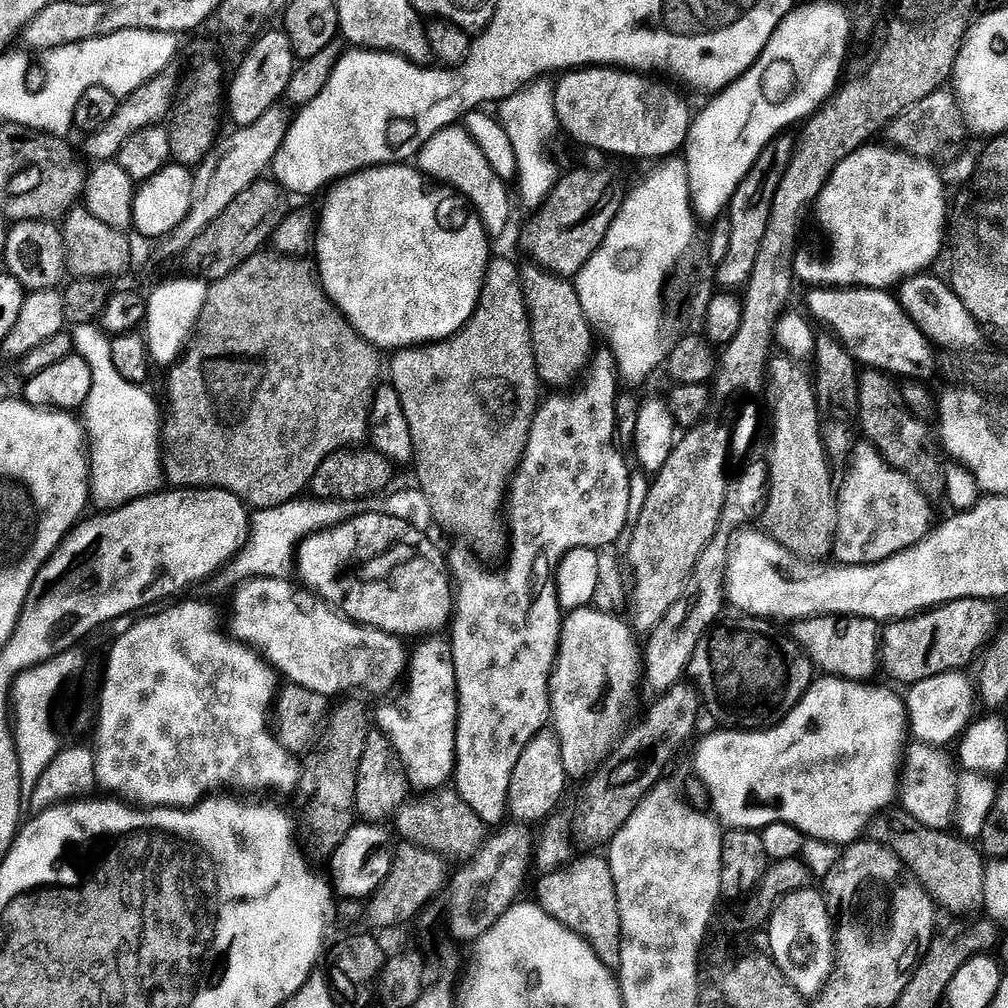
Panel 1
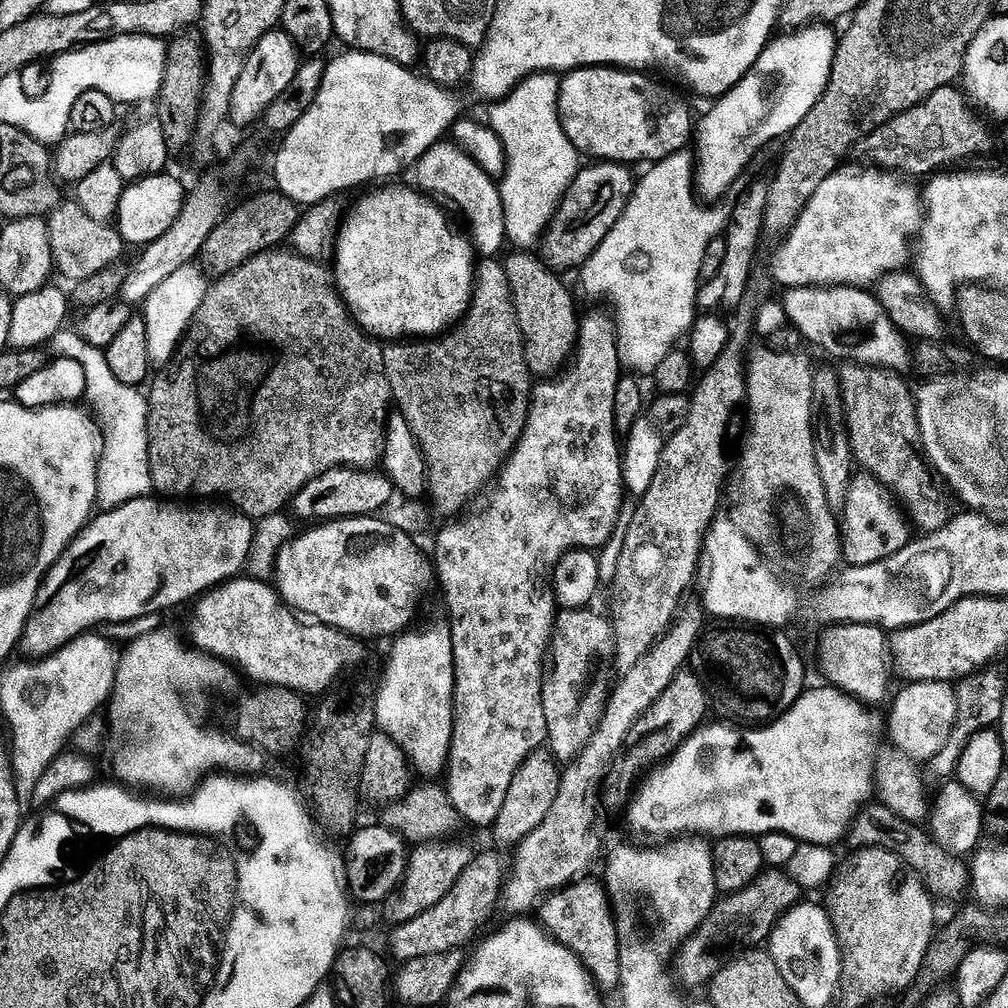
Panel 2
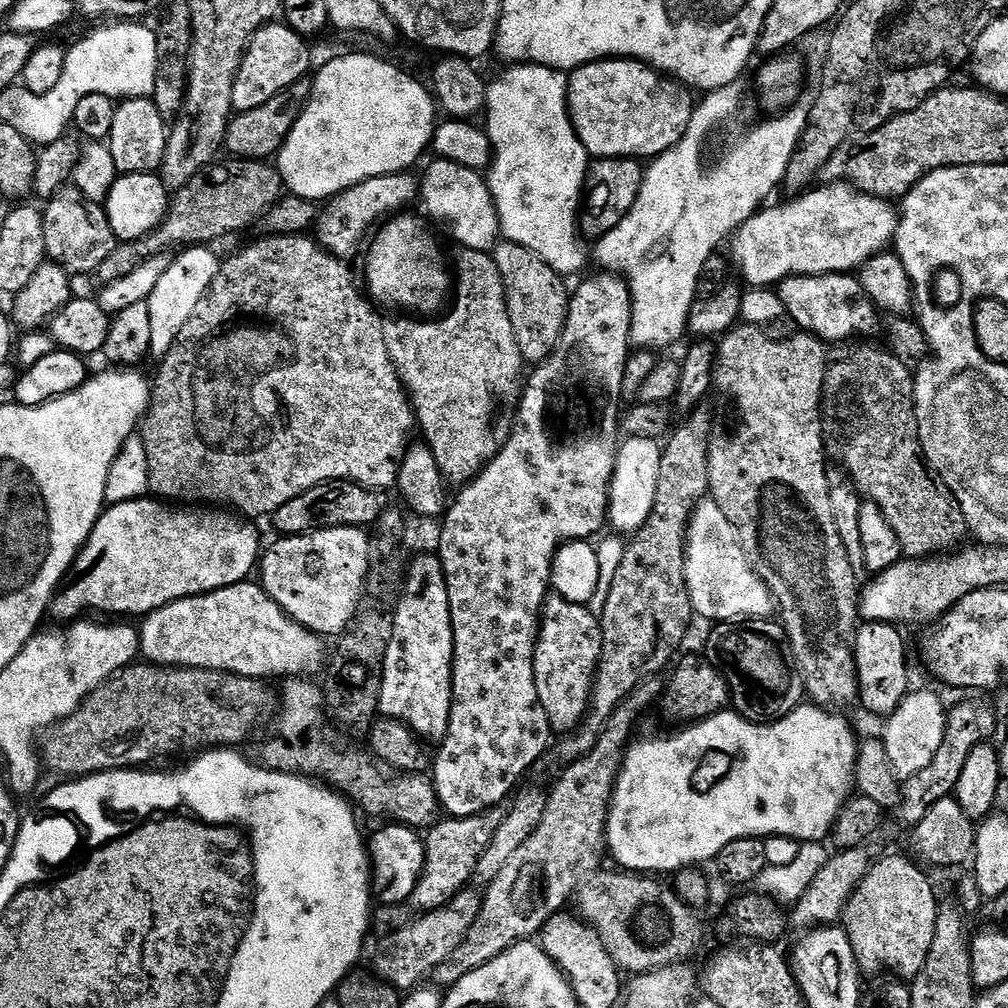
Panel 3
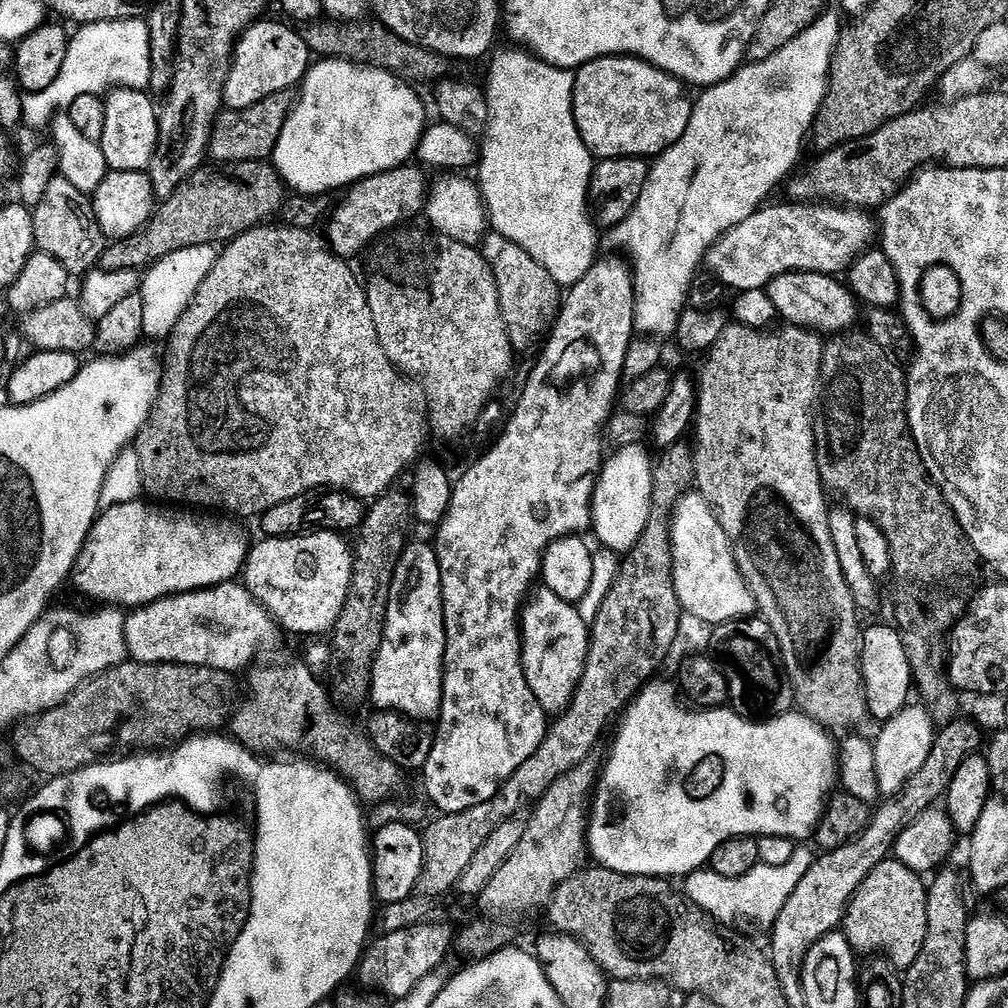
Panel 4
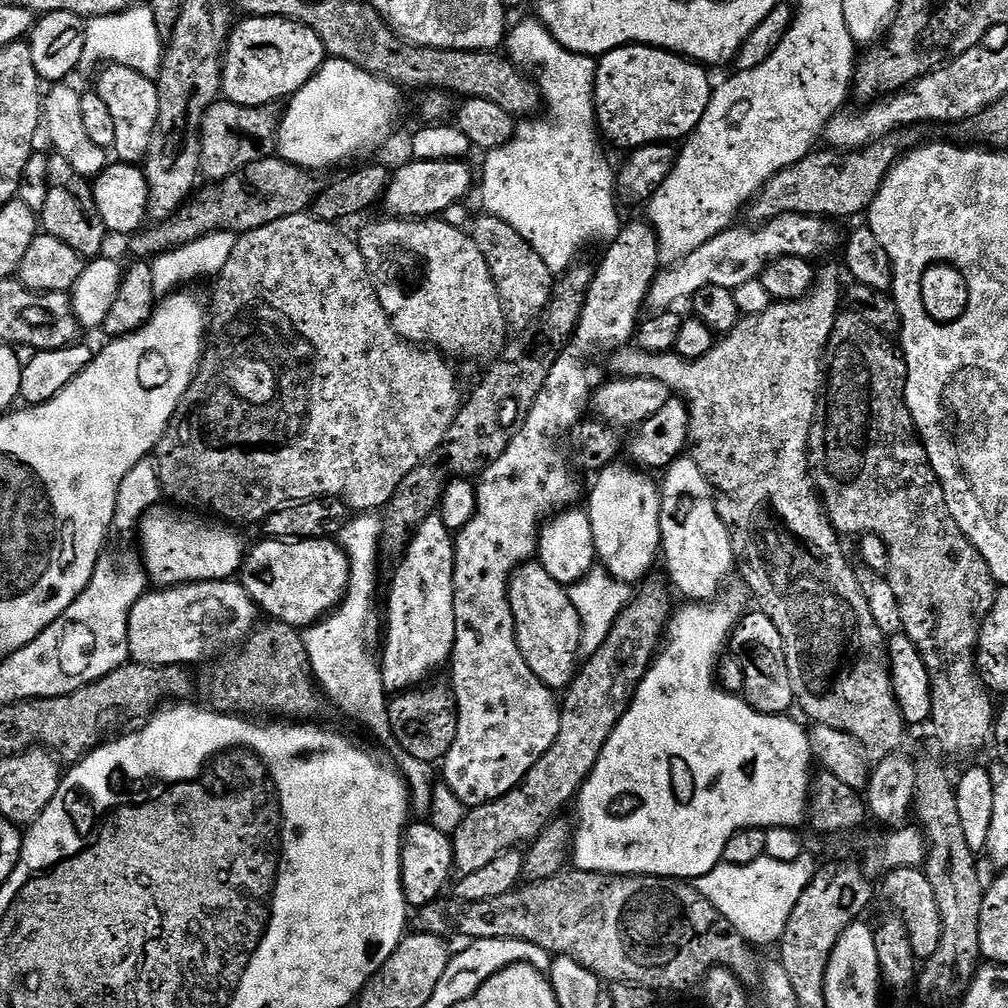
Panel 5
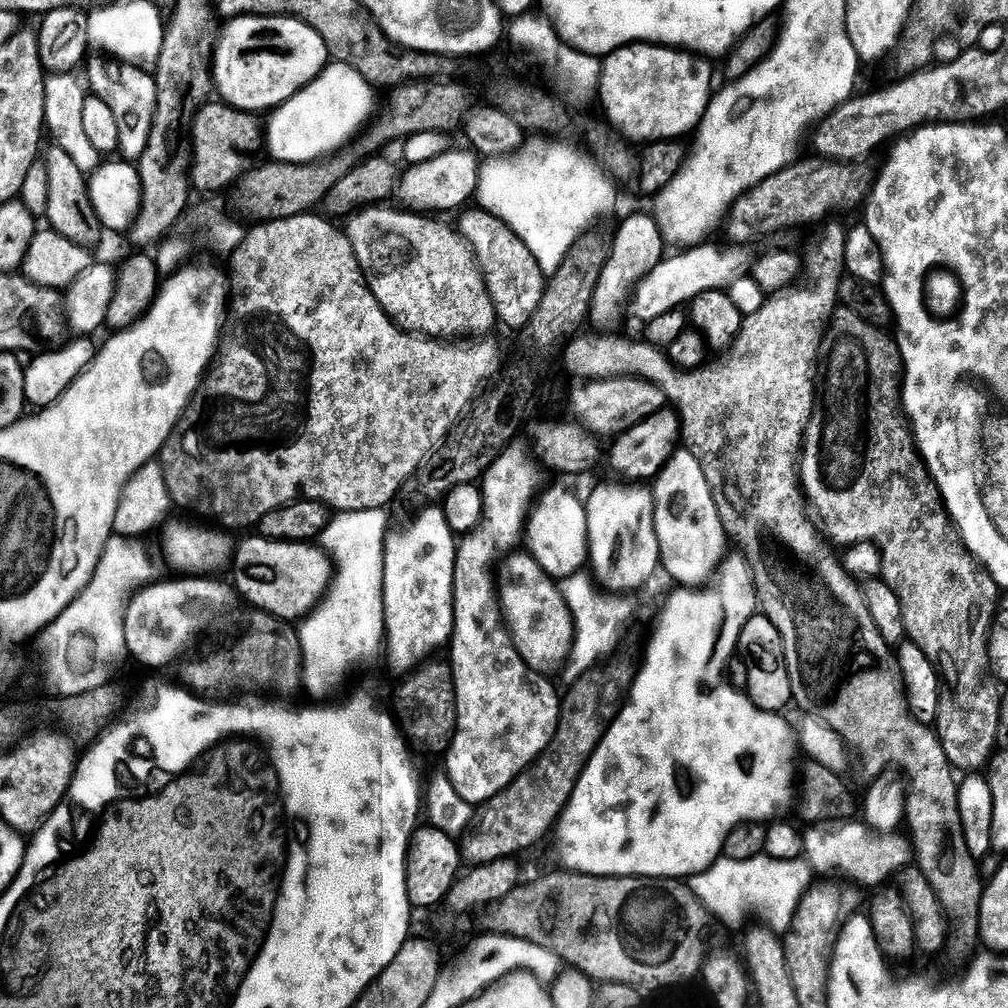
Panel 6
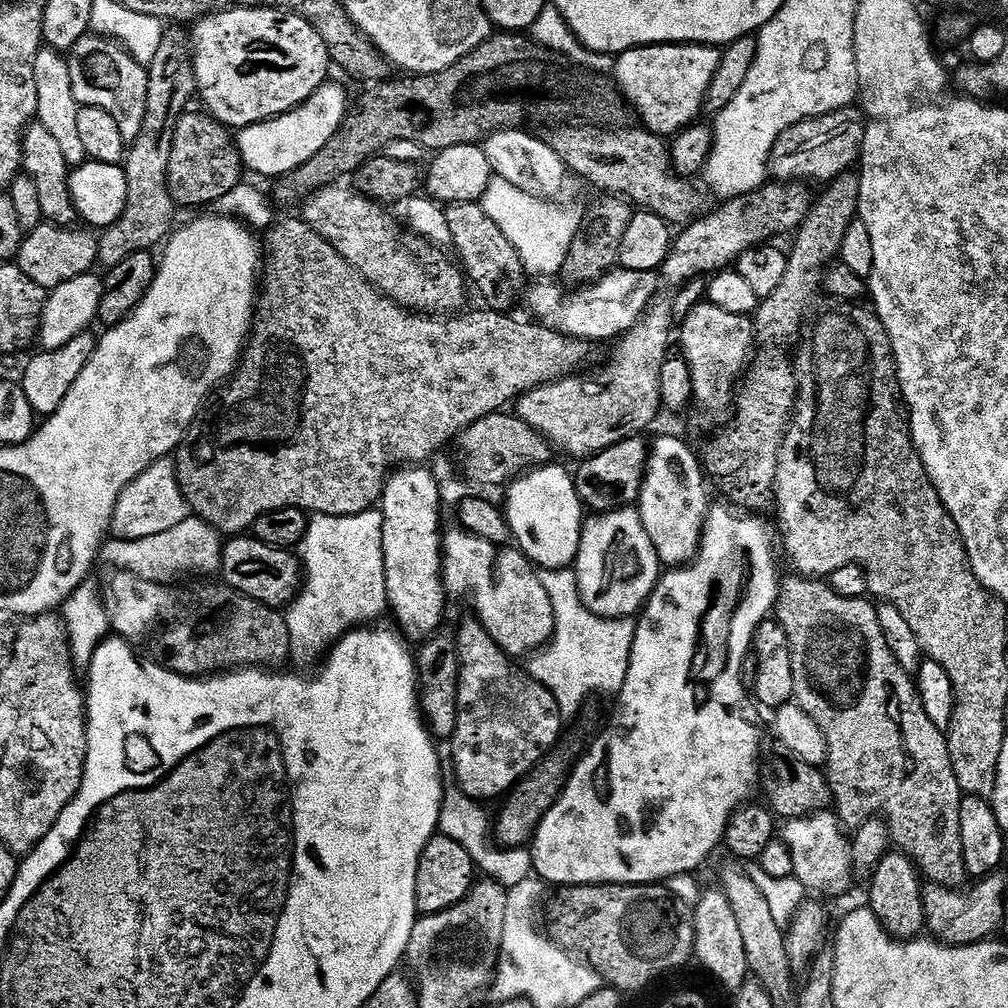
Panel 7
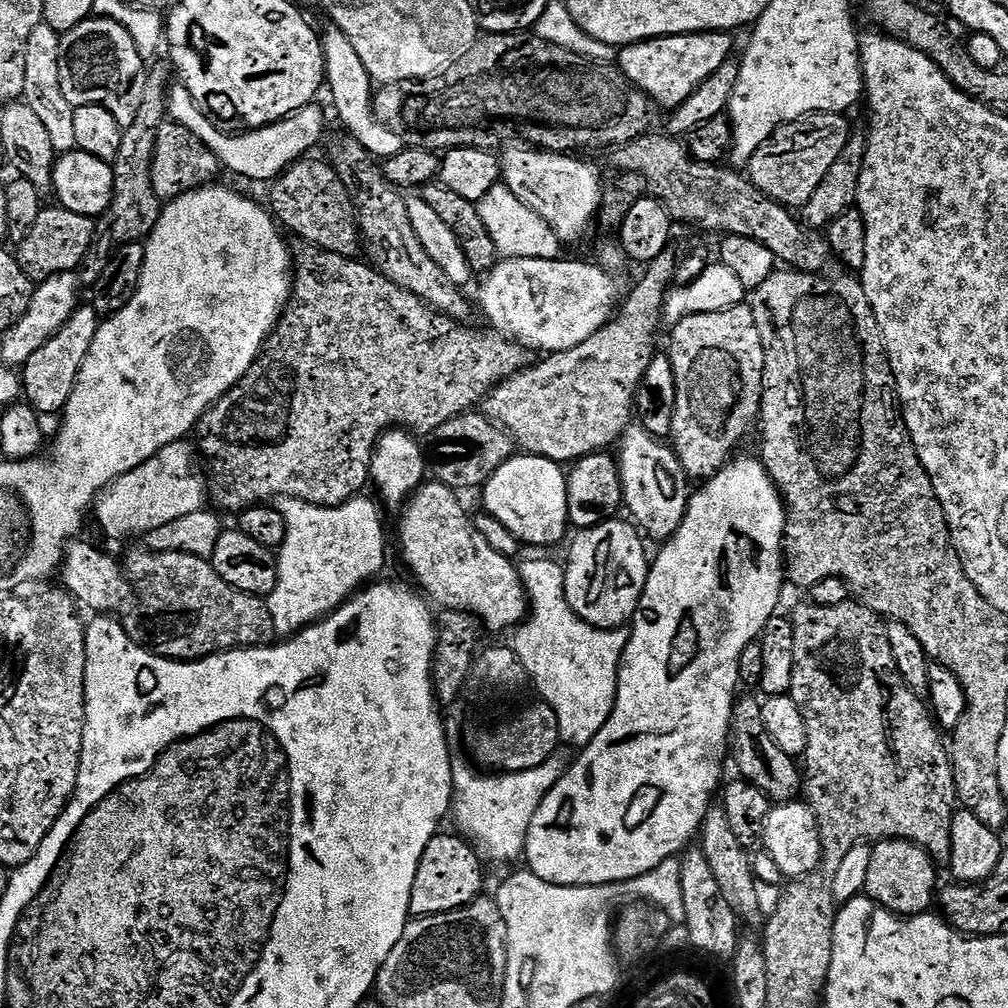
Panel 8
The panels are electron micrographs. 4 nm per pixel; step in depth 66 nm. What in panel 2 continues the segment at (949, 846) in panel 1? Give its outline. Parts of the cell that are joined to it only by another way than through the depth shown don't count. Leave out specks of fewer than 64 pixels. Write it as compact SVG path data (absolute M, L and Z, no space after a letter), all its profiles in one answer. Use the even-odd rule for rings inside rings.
M869 802L860 809L860 813L856 815L852 820L852 826L848 829L848 834L846 837L846 844L852 847L852 850L859 850L865 847L868 835L872 831L876 831L876 836L878 839L879 847L884 848L887 852L897 852L897 854L905 860L905 862L910 865L912 869L920 873L925 885L937 897L940 896L960 896L963 892L967 893L970 888L970 868L967 863L961 857L952 856L947 853L946 850L941 848L940 845L936 844L932 839L931 835L922 827L919 828L919 823L913 822L911 819L894 814L894 810L890 810L886 805L879 802Z

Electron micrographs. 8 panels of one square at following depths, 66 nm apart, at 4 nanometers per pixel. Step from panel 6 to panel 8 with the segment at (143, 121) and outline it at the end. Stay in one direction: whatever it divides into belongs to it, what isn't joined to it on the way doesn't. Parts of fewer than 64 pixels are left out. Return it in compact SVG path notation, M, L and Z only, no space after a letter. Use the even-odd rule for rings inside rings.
M95 16L83 20L69 32L63 33L60 38L60 57L58 58L58 82L62 86L62 94L72 108L82 106L102 106L118 118L120 127L129 128L138 118L138 106L142 106L144 87L148 81L146 75L146 60L139 56L134 39L116 20L109 20L105 16Z

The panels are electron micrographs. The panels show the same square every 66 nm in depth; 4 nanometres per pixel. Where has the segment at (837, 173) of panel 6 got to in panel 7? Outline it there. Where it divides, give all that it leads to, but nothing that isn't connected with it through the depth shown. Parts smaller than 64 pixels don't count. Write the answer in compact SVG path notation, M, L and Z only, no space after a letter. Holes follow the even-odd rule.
M768 182L754 192L727 199L717 212L709 211L691 221L681 231L685 232L673 239L658 269L659 275L665 281L668 279L672 284L680 284L695 272L712 274L727 269L746 250L767 245L771 236L780 236L783 232L795 233L814 199L813 193L808 193L804 188L807 187L800 182Z

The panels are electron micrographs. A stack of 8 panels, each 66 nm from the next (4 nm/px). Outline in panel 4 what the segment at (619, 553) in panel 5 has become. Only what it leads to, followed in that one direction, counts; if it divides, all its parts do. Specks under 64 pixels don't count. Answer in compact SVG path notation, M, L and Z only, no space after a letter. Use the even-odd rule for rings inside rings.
M644 450L617 451L615 453L617 456L613 460L611 457L610 462L605 463L598 480L598 492L602 499L595 509L594 516L598 521L598 528L600 524L600 540L608 548L624 543L628 543L629 546L635 545L646 535L644 515L647 512L651 513L654 508L652 503L654 464L653 461L648 461L646 453L640 451ZM615 524L620 525L615 528Z

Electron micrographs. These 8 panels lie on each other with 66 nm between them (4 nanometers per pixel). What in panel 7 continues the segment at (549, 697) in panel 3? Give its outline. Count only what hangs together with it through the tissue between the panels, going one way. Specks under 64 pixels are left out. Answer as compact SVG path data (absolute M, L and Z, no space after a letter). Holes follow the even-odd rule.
M459 526L442 536L442 579L449 597L472 596L479 623L513 658L527 657L552 639L554 612L550 596L542 586L537 565L519 547L492 544Z

